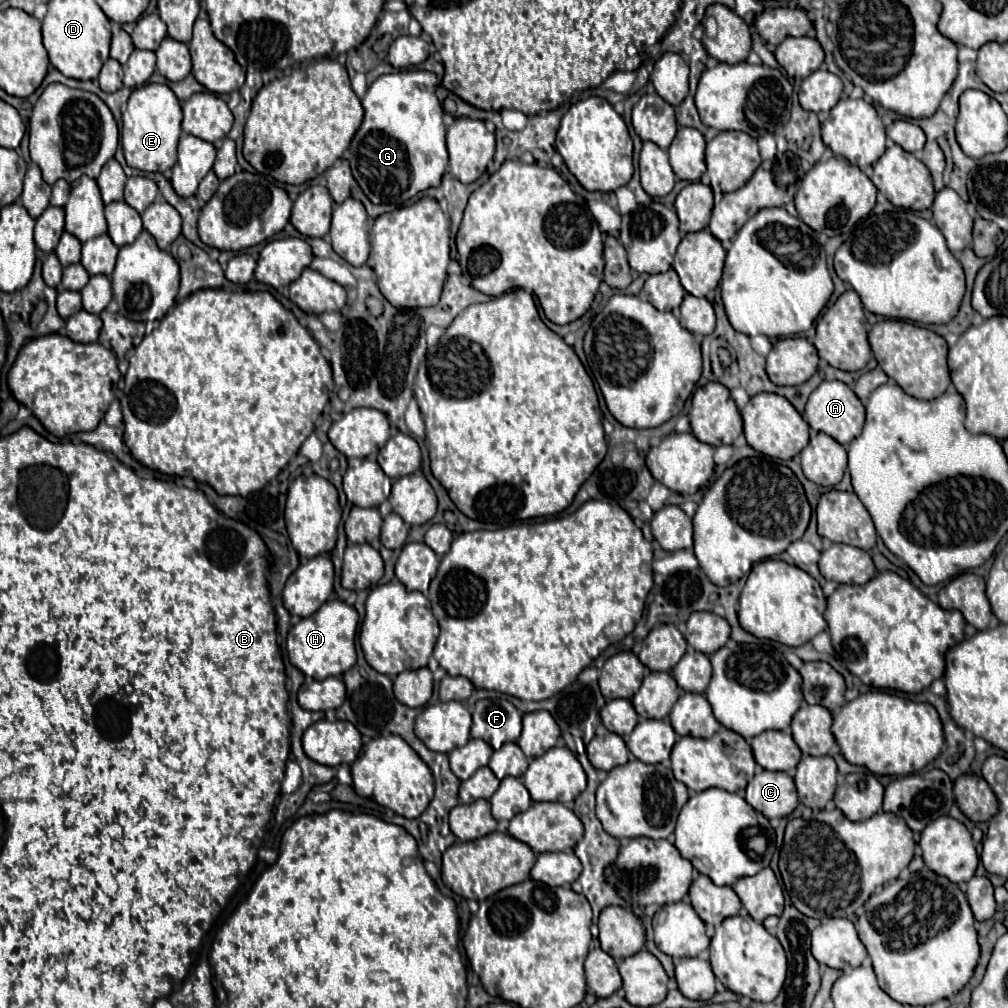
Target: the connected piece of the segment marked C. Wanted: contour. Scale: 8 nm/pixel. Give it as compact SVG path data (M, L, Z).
M758 767L754 779L746 787L746 801L764 817L780 819L794 811L798 797L788 773Z

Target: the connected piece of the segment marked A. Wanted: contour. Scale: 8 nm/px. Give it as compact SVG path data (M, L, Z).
M822 381L810 395L804 411L806 423L814 431L822 431L836 439L840 445L848 445L852 439L856 439L862 433L864 425L864 405L862 401L854 395L854 391L844 385L842 381Z

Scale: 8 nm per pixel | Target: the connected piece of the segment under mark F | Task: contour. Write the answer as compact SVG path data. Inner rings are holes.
M504 697L480 699L472 713L474 739L484 739L492 749L500 749L506 741L516 741L522 731L522 715Z

